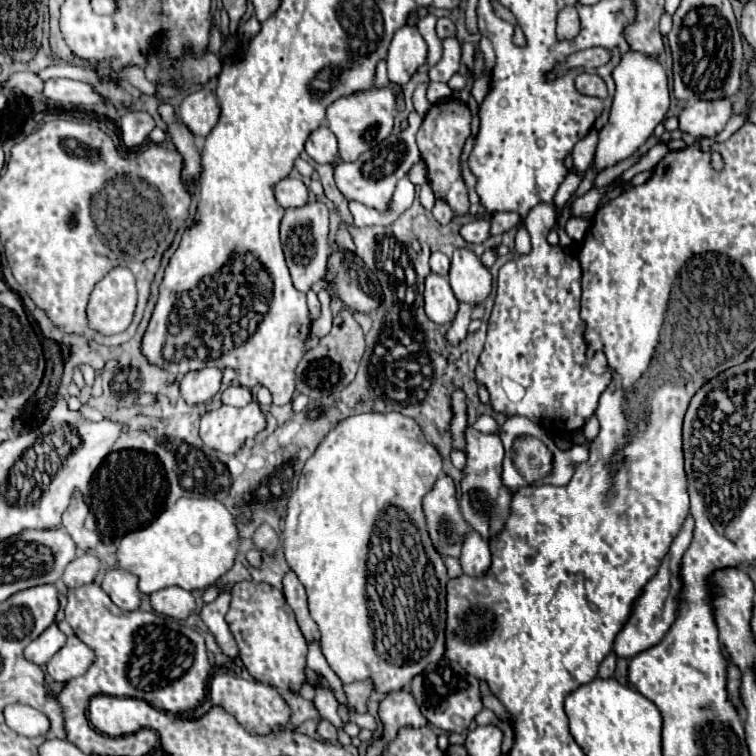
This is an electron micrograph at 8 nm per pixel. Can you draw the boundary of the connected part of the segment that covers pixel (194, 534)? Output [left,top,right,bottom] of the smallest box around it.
[117,498,239,594]

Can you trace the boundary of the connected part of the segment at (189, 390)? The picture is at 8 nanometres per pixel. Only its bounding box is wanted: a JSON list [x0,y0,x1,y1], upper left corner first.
[179,366,223,404]

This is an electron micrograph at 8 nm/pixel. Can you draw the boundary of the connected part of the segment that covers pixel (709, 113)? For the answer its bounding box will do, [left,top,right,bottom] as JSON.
[679,98,733,136]

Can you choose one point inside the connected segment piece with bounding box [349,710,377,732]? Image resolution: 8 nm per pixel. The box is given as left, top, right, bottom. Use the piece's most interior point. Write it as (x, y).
(364, 720)

